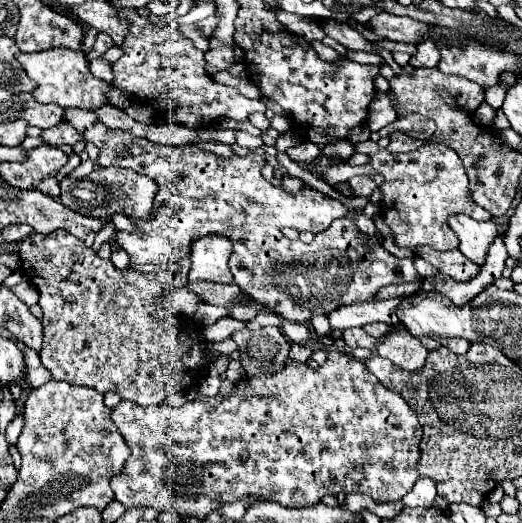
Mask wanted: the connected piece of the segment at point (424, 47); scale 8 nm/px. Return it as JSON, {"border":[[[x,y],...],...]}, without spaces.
{"border":[[[424,40],[416,46],[416,54],[410,58],[412,68],[434,68],[438,62],[438,48],[432,40]]]}

